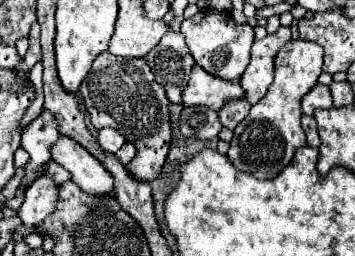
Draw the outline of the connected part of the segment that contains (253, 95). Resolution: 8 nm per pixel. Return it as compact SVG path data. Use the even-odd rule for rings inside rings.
M280 26L274 34L268 34L264 40L256 40L252 46L252 58L246 72L240 78L240 86L246 92L246 100L256 104L268 90L274 78L274 56L290 40L290 28Z

